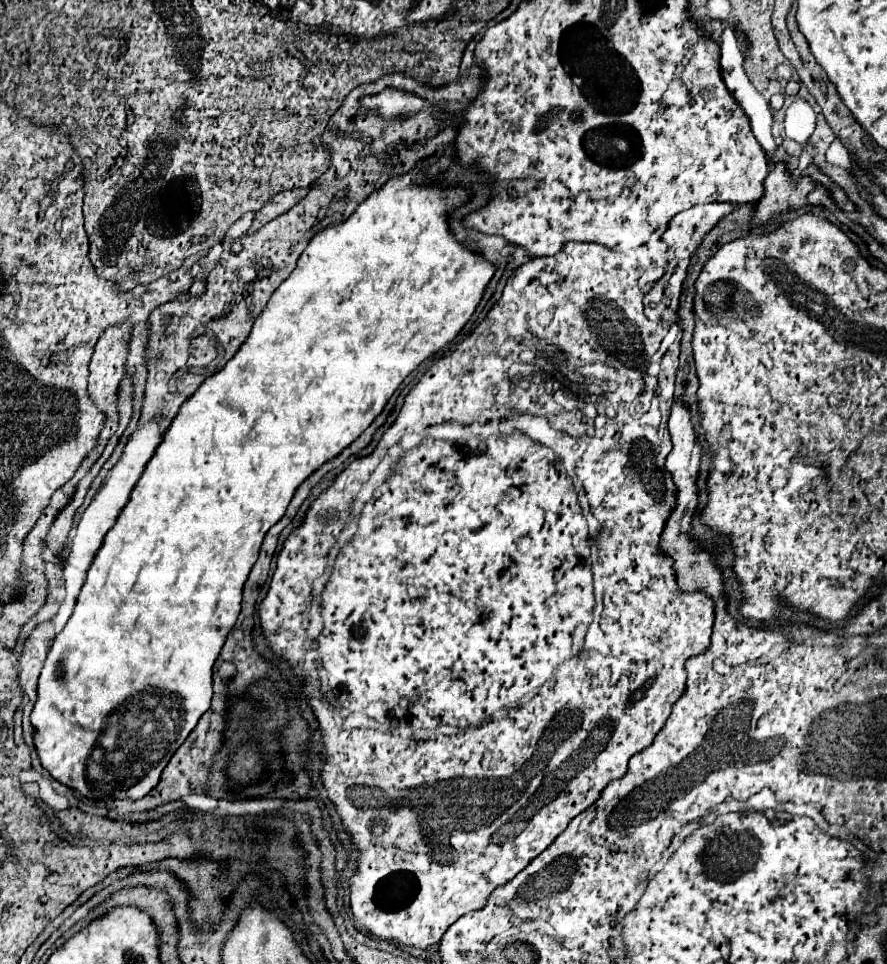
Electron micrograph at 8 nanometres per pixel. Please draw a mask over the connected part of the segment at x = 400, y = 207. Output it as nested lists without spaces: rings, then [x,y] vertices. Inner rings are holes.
[[[416,172],[392,178],[378,192],[370,194],[354,214],[338,224],[316,234],[302,256],[298,258],[298,266],[294,272],[280,284],[280,288],[272,294],[268,306],[254,322],[252,334],[248,342],[236,352],[224,370],[216,372],[212,378],[204,380],[204,386],[196,390],[178,410],[170,428],[164,432],[162,442],[154,456],[150,458],[146,470],[142,472],[138,484],[134,486],[128,504],[122,508],[116,524],[104,538],[102,548],[98,550],[86,582],[80,590],[78,602],[64,630],[54,638],[54,644],[46,656],[40,680],[38,680],[38,700],[32,710],[32,724],[36,728],[36,750],[42,766],[62,784],[80,792],[86,798],[108,800],[108,798],[130,798],[138,800],[146,796],[160,780],[164,766],[170,756],[182,746],[186,736],[194,730],[200,716],[210,708],[212,700],[212,668],[220,654],[220,648],[226,642],[228,632],[236,624],[242,602],[244,582],[258,558],[262,540],[266,532],[284,516],[296,486],[300,486],[318,466],[326,460],[338,456],[346,446],[350,446],[384,410],[390,396],[402,384],[402,380],[426,358],[442,350],[448,342],[452,342],[464,324],[474,314],[478,302],[482,300],[484,288],[494,276],[494,266],[470,250],[462,248],[454,240],[448,230],[448,214],[466,202],[472,194],[462,188],[440,190],[438,186],[418,186]],[[144,724],[144,732],[132,730]]]

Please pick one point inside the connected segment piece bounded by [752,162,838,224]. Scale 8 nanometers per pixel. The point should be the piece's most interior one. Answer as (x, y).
(781, 191)

